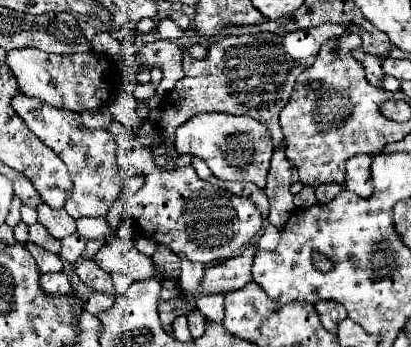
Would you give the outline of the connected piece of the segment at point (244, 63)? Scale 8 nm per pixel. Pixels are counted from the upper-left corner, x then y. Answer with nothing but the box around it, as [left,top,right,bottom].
[159,22,347,158]

